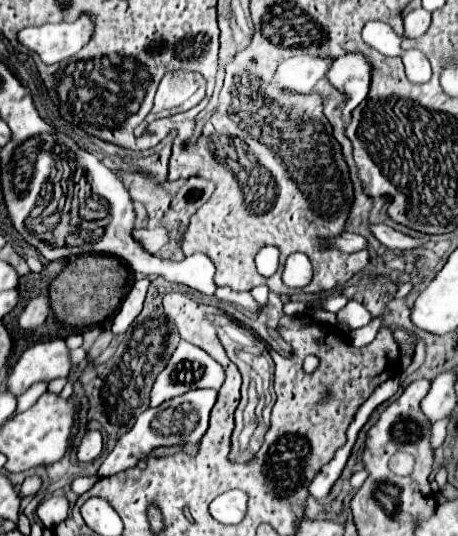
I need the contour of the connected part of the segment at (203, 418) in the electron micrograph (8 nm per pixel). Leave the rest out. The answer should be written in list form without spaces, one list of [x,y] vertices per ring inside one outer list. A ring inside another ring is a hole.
[[[191,390],[177,398],[165,400],[155,408],[147,408],[135,422],[135,426],[123,434],[123,438],[115,444],[113,452],[103,460],[99,468],[99,476],[113,476],[121,470],[135,466],[139,460],[147,458],[155,446],[187,446],[197,444],[209,426],[209,414],[217,402],[215,390]]]

